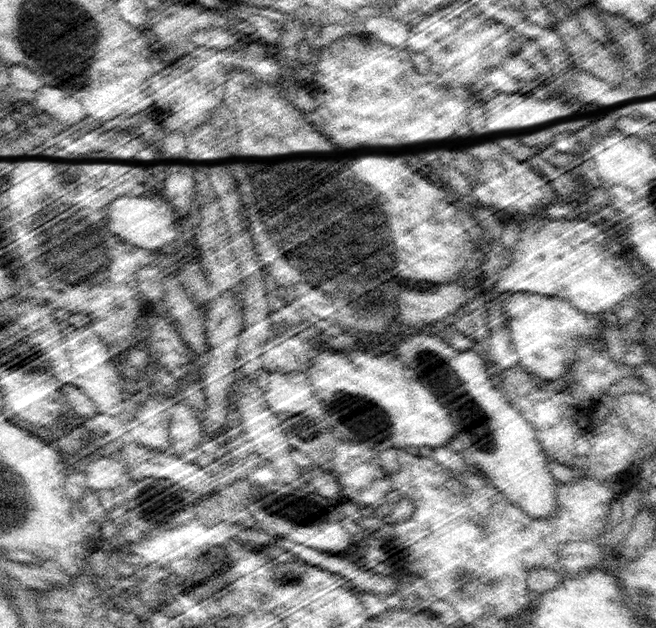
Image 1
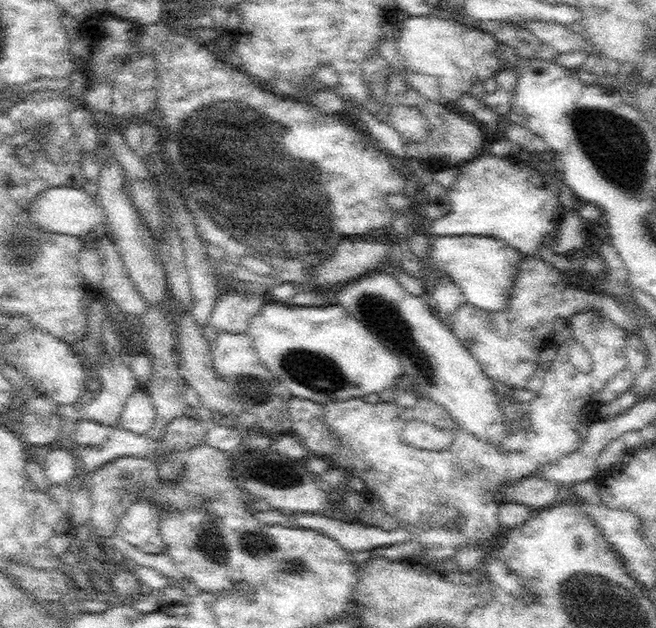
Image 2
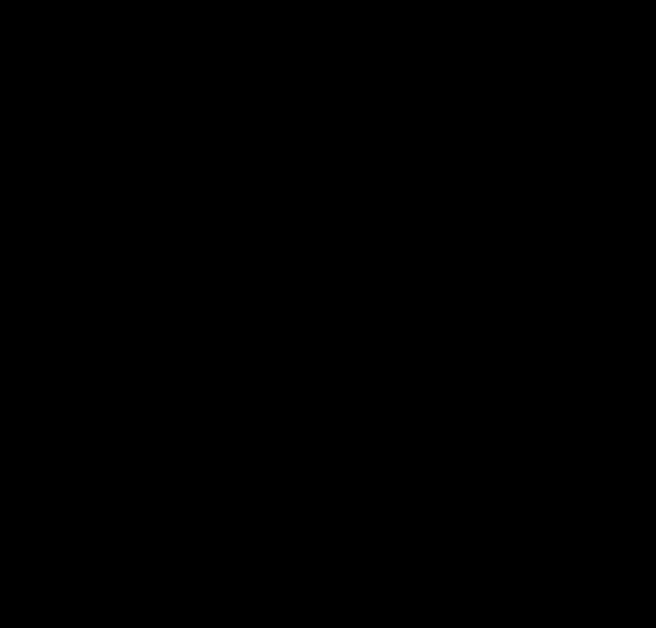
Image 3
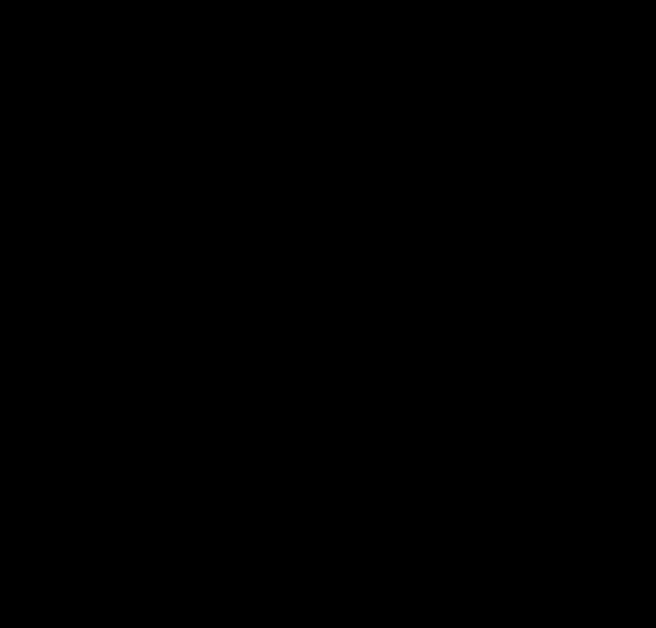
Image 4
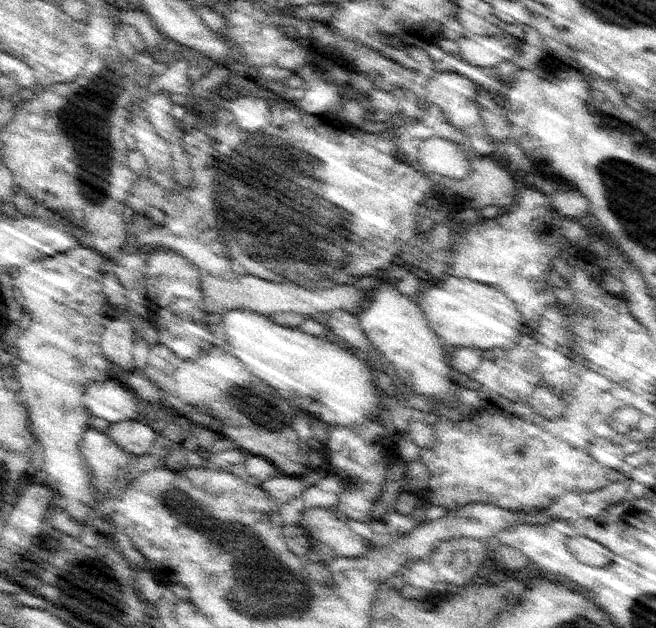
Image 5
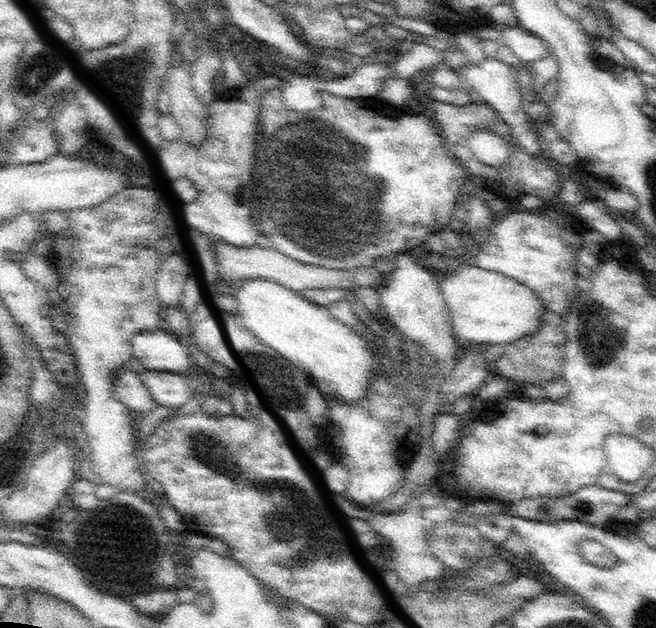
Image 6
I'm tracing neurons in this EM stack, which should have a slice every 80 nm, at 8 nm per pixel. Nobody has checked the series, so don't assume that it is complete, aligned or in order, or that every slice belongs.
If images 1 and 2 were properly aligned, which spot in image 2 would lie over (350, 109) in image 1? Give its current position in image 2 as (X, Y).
(267, 47)

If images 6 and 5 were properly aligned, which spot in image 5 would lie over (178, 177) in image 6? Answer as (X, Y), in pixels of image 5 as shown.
(150, 205)

